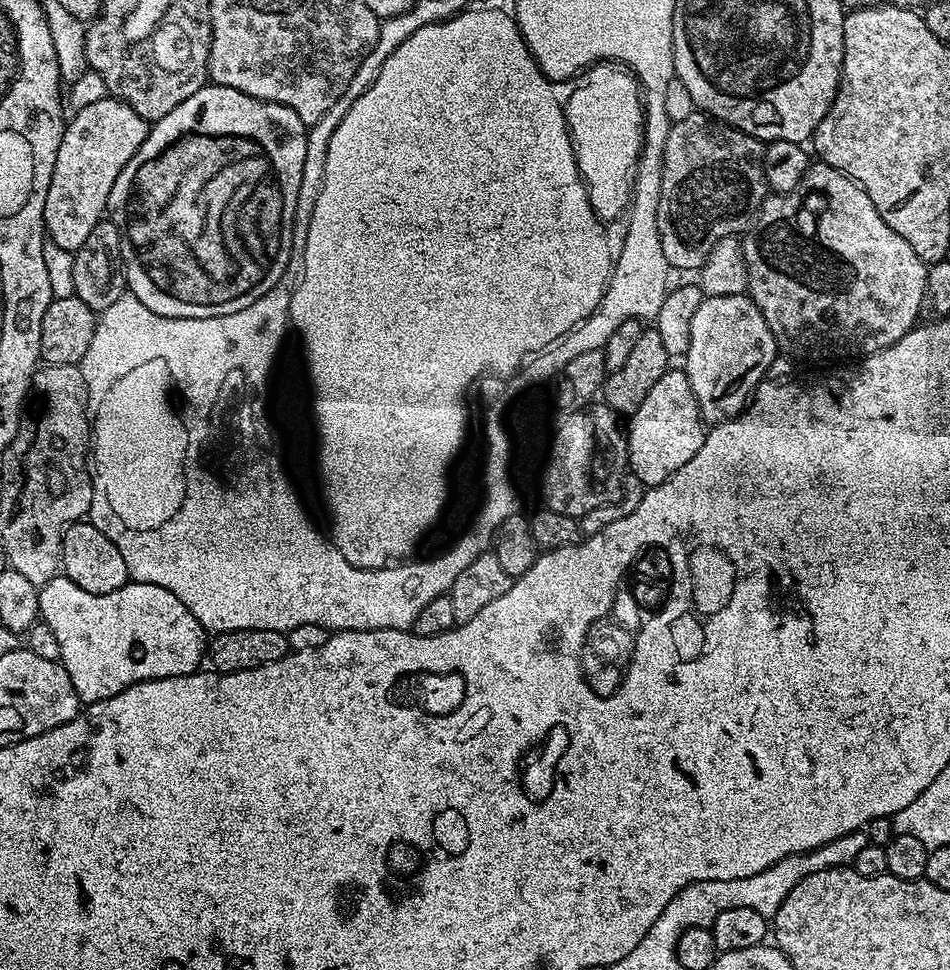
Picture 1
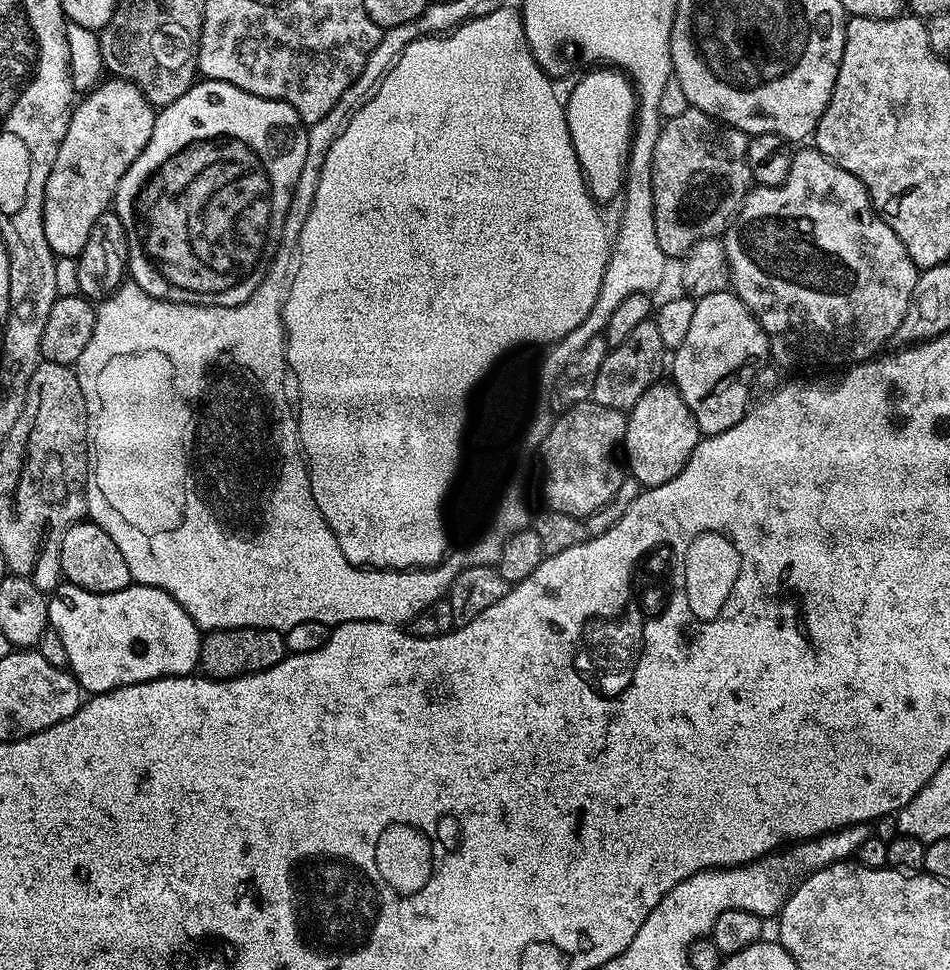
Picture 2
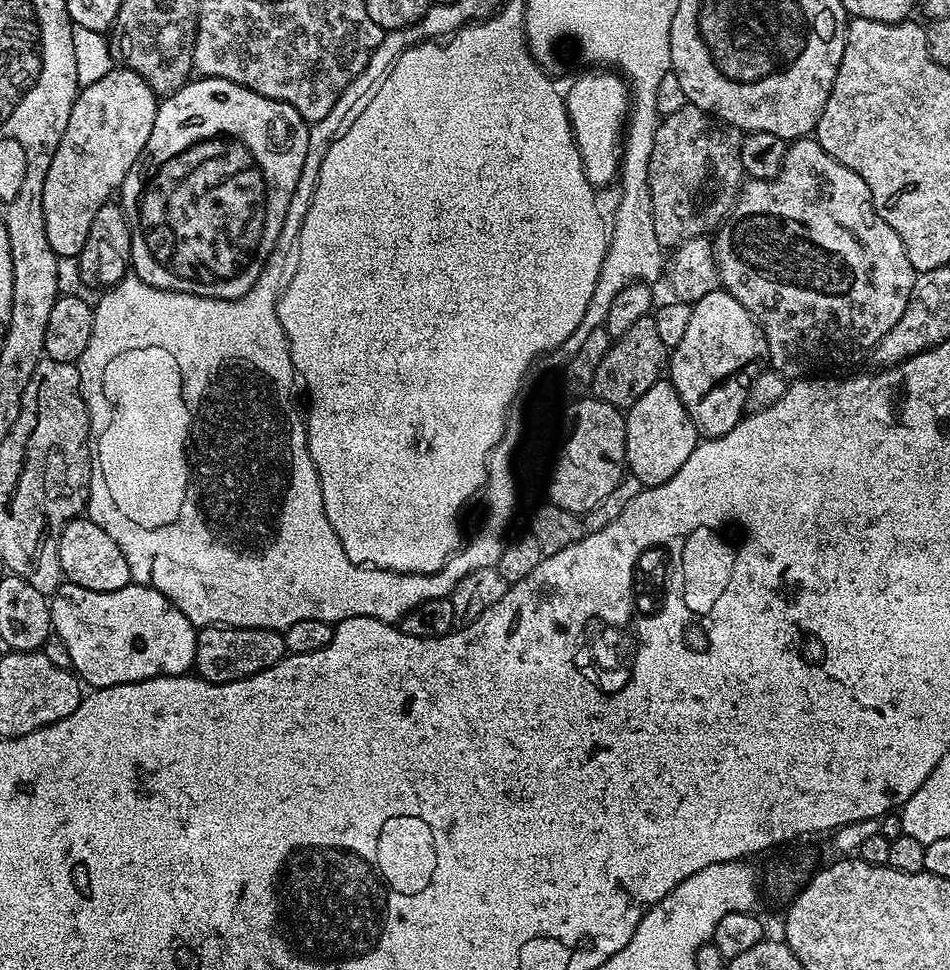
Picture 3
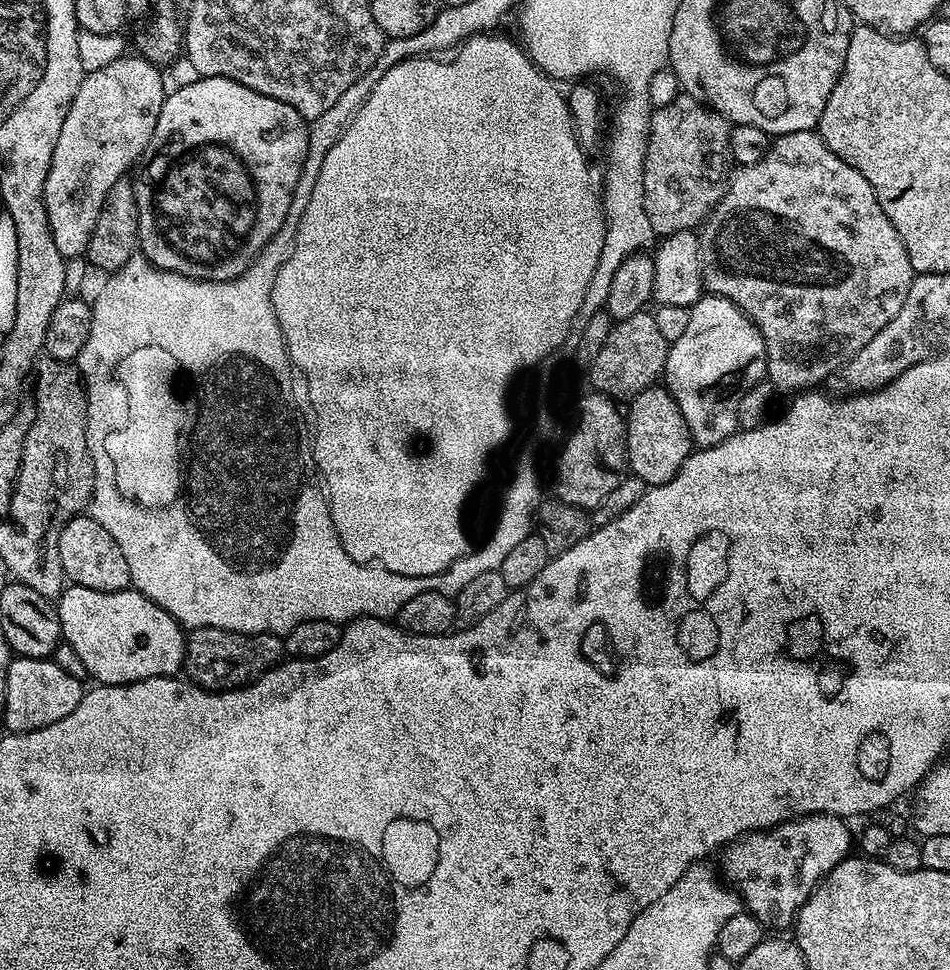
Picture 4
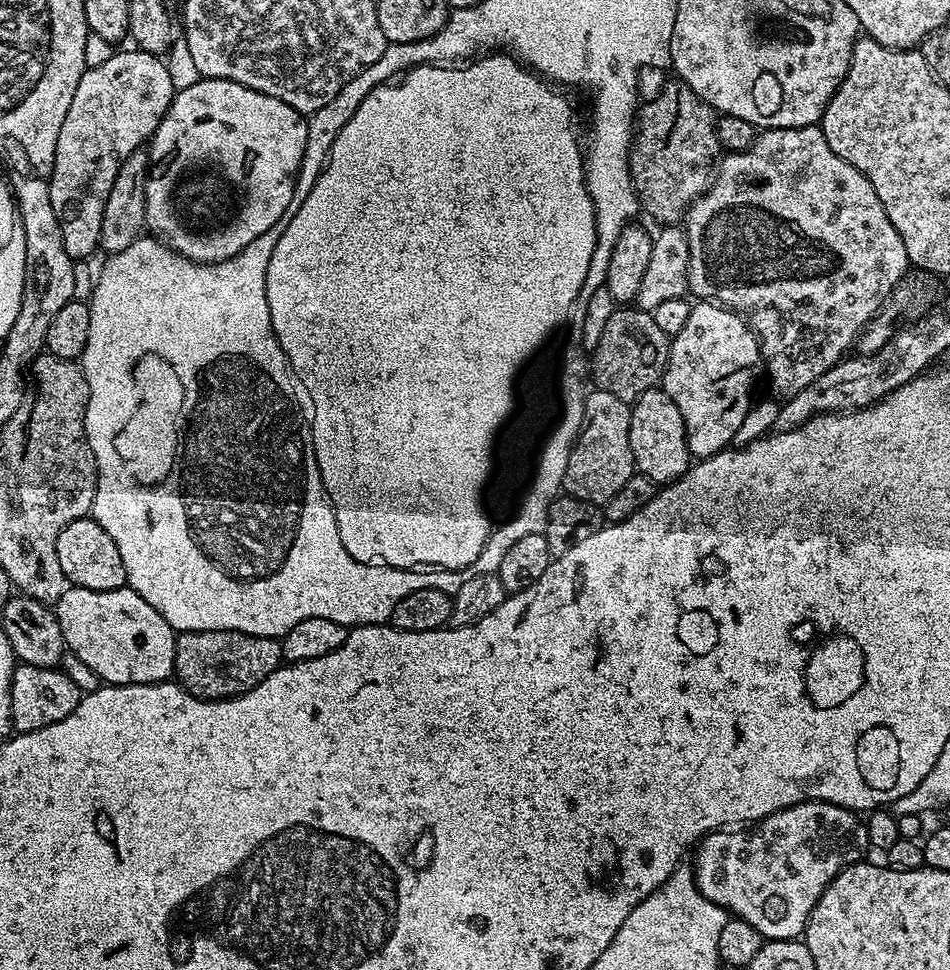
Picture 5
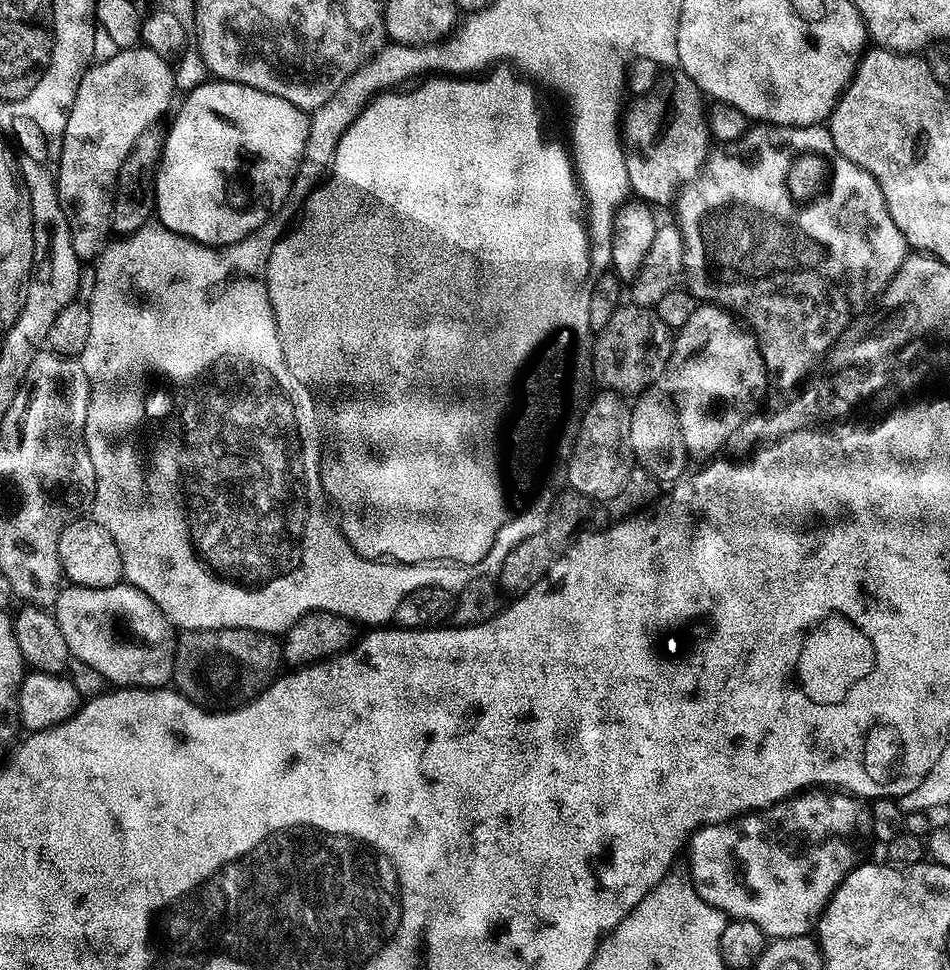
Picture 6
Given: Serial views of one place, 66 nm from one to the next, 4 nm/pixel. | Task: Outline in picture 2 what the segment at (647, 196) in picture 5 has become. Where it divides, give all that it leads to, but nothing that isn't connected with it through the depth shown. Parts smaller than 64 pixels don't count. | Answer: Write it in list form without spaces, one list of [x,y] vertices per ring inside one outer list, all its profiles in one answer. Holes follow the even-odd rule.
[[[691,106],[678,117],[670,117],[661,123],[658,143],[654,146],[652,177],[654,178],[654,230],[658,230],[658,246],[664,252],[665,256],[669,258],[675,258],[675,256],[680,256],[680,258],[687,257],[688,253],[691,252],[692,248],[698,242],[711,240],[728,231],[728,227],[731,226],[732,221],[739,214],[741,206],[744,205],[744,199],[747,198],[749,192],[754,187],[750,162],[748,161],[749,139],[749,133],[739,132],[737,128],[731,128],[729,124],[721,124],[713,116],[707,116],[702,110]]]

